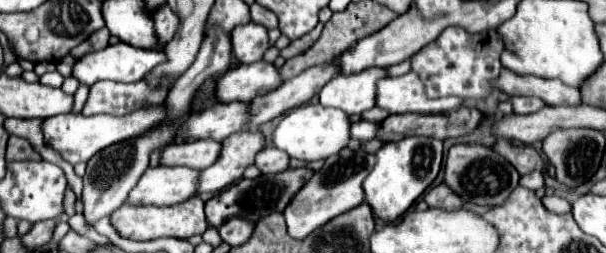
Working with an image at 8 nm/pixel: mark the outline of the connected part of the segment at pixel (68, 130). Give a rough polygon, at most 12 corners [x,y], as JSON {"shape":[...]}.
{"shape":[[163,105],[125,117],[55,115],[41,125],[47,147],[71,165],[147,133]]}

